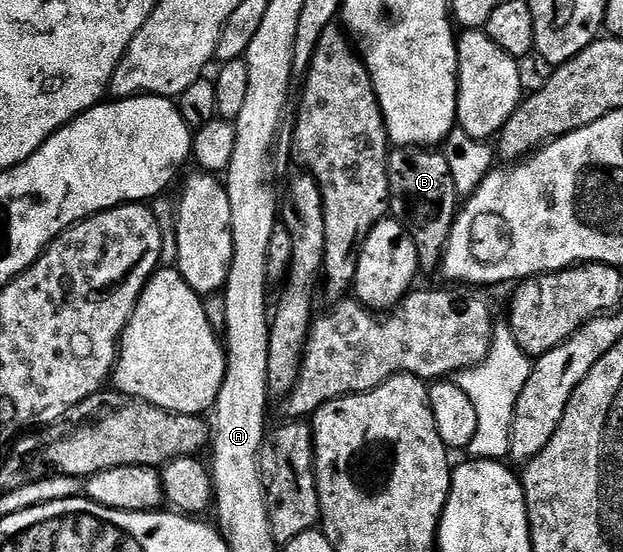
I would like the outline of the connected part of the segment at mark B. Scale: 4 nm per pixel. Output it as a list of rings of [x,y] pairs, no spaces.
[[[395,148],[389,152],[390,211],[414,239],[419,270],[425,274],[441,266],[444,247],[456,221],[460,198],[443,152],[429,148]]]

